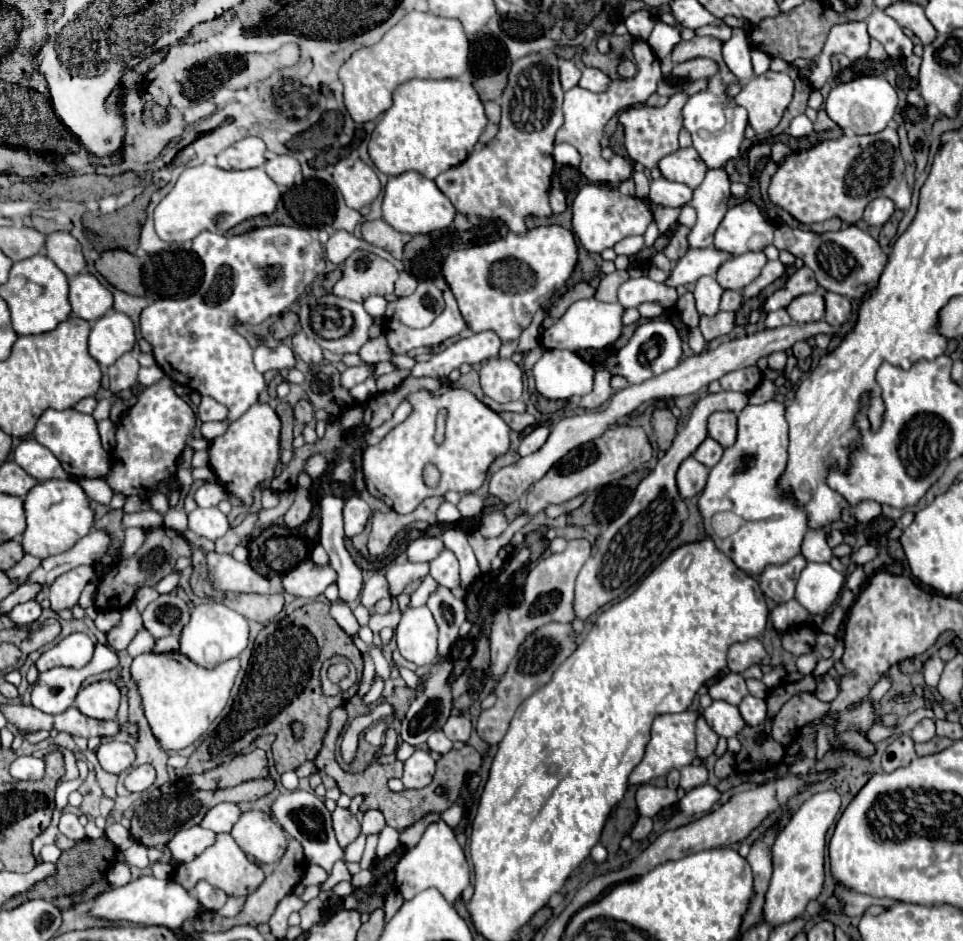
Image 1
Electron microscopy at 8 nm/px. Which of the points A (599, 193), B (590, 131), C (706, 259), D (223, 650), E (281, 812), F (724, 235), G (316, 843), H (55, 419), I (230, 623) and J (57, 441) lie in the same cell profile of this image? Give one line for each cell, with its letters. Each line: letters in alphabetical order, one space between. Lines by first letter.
A
B
C
D I
E G
F
H J

